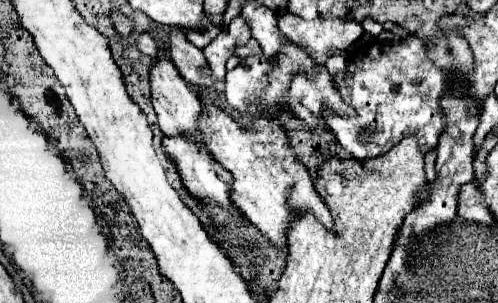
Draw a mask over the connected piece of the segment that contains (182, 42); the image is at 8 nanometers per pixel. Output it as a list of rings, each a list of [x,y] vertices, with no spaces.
[[[178,29],[170,31],[170,57],[172,57],[174,65],[178,67],[180,75],[188,83],[200,85],[200,87],[216,85],[216,81],[212,79],[212,73],[204,61],[204,53],[200,49],[196,49],[192,43],[188,43],[184,33],[180,33]]]

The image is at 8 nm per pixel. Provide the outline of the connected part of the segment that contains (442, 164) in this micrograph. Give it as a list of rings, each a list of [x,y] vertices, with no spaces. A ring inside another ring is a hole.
[[[444,97],[440,103],[444,105],[444,111],[448,113],[448,129],[440,135],[440,143],[436,147],[438,157],[436,157],[436,181],[430,183],[430,201],[418,205],[408,217],[414,217],[410,221],[410,237],[428,233],[444,223],[450,223],[456,217],[456,201],[458,201],[458,189],[464,183],[474,181],[474,171],[472,171],[472,161],[474,161],[474,131],[478,127],[478,117],[468,117],[468,109],[464,101],[456,101],[456,97]]]

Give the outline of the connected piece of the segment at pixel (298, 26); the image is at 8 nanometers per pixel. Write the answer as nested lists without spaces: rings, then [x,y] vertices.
[[[292,13],[280,15],[278,27],[284,37],[302,47],[318,65],[326,63],[330,49],[346,51],[364,33],[362,25],[356,25],[354,21],[326,21],[326,19],[306,21]]]

